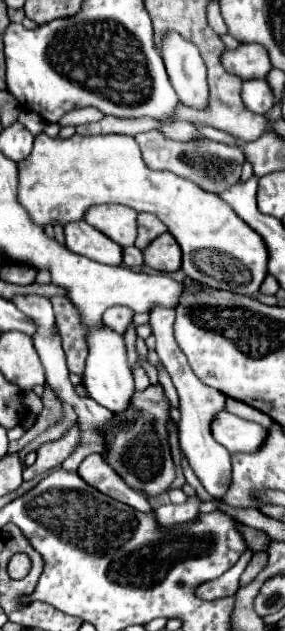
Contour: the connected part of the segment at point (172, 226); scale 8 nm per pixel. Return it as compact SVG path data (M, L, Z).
M47 134L35 136L33 152L17 164L19 170L19 190L17 198L23 208L31 214L31 220L37 226L47 226L59 222L61 226L69 222L79 222L85 218L85 212L93 204L125 204L137 212L151 212L155 214L175 236L183 250L183 272L201 284L231 290L237 294L253 296L259 292L261 282L267 276L267 246L251 226L247 226L233 210L223 202L217 194L205 192L193 182L175 176L173 172L153 172L141 158L141 150L135 144L133 136L79 136L73 134L71 138L49 138Z

